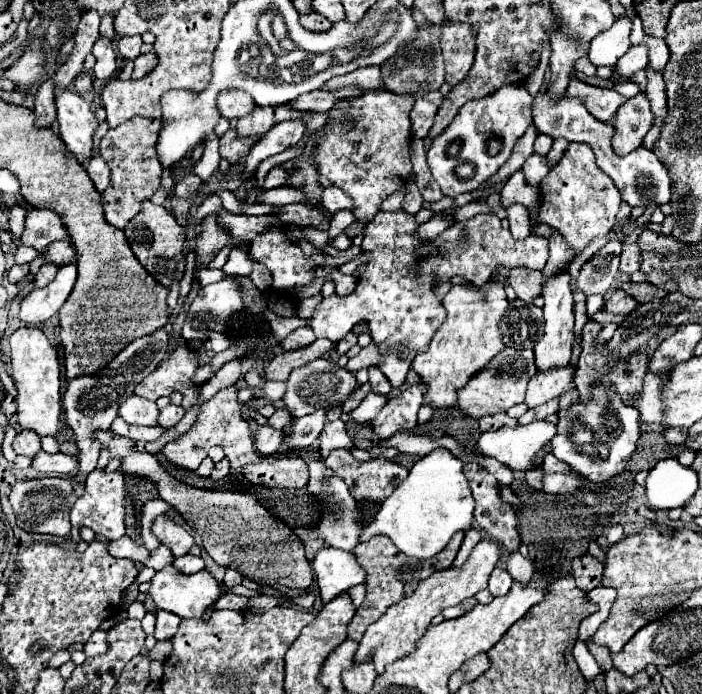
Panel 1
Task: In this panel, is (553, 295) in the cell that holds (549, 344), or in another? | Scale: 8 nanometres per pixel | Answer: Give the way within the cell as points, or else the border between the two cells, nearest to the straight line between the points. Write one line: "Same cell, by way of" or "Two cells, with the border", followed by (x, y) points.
Same cell, by way of (553, 320)

